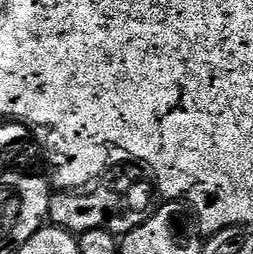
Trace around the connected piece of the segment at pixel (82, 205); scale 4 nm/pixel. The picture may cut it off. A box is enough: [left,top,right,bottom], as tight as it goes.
[47,182,156,236]

